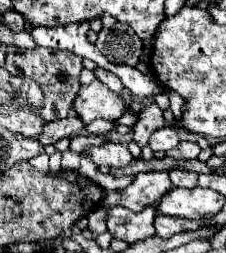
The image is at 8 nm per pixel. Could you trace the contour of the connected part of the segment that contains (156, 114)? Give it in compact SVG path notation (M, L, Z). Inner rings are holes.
M149 104L141 116L139 116L139 122L133 126L133 142L137 142L141 148L145 148L149 136L157 130L157 128L163 128L165 126L165 120L163 120L163 112L157 104Z

